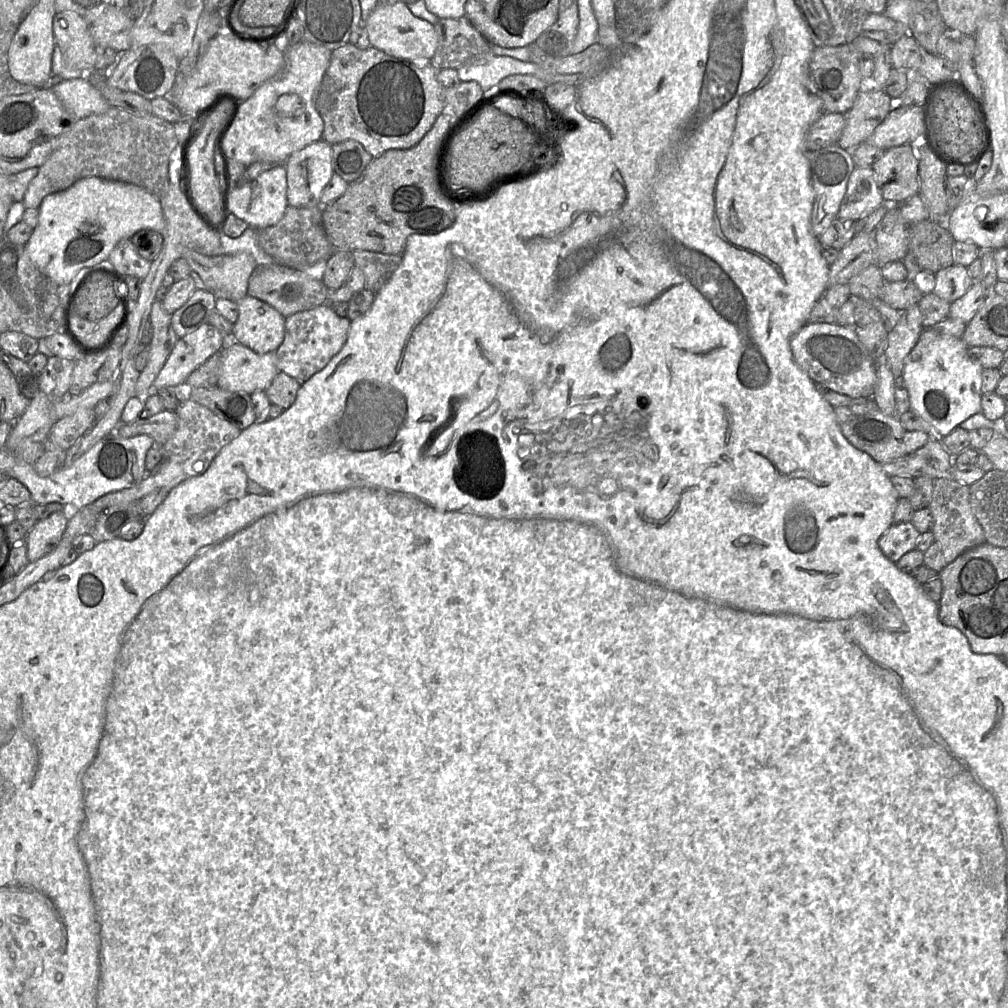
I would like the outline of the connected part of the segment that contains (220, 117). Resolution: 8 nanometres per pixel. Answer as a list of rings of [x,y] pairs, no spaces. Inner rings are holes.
[[[226,102],[215,109],[204,122],[202,131],[189,149],[191,190],[197,206],[213,222],[220,218],[220,182],[217,172],[216,146],[220,133],[236,109],[236,103]]]

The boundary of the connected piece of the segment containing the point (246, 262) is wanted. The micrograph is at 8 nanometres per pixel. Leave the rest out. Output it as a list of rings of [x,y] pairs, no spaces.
[[[187,249],[181,258],[186,260],[200,286],[235,303],[247,295],[249,279],[258,266],[247,253],[207,256]]]

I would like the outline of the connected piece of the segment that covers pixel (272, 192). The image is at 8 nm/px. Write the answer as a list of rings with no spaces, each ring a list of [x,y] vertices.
[[[284,164],[264,171],[254,179],[238,182],[227,199],[229,213],[244,220],[254,229],[264,229],[277,224],[283,218],[287,207],[287,174]]]

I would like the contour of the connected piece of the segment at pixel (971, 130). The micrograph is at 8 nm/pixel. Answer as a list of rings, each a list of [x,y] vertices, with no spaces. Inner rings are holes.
[[[953,82],[937,87],[931,96],[929,133],[933,146],[944,157],[969,161],[987,144],[986,127],[962,88]]]

